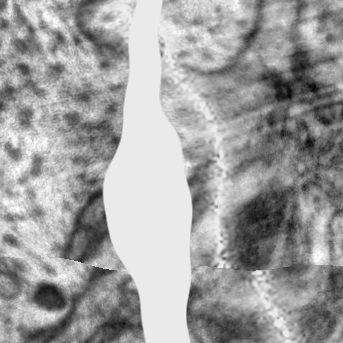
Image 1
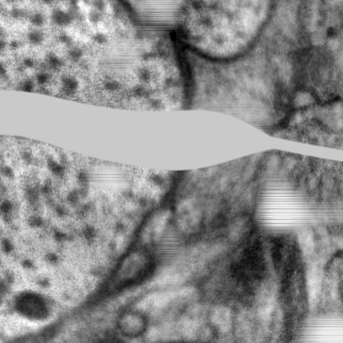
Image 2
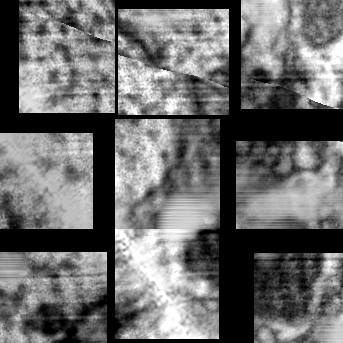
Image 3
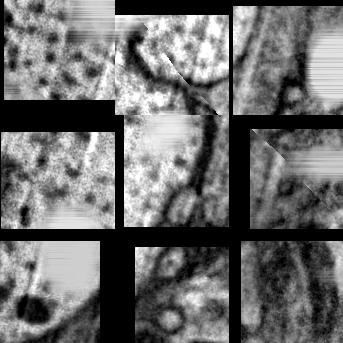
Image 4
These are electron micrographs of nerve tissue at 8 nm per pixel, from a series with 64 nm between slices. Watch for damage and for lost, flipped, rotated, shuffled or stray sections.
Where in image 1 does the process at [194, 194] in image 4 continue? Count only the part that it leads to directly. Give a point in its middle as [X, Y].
[95, 211]

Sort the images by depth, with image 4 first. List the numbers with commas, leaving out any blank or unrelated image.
4, 2, 1, 3

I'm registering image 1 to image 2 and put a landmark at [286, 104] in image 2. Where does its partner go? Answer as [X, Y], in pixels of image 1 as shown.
[287, 96]

